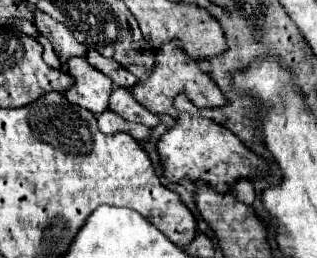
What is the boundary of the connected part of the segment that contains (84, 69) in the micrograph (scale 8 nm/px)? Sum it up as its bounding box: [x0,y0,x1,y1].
[64,56,112,114]

